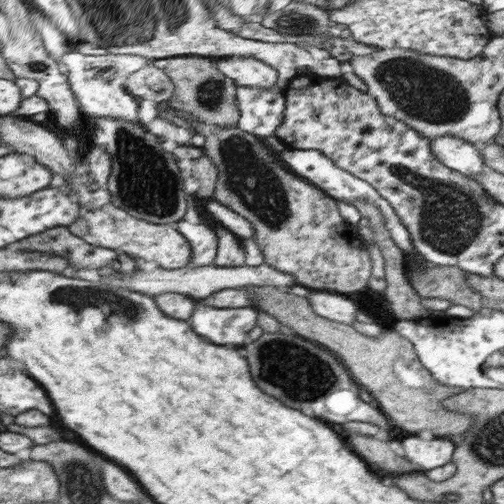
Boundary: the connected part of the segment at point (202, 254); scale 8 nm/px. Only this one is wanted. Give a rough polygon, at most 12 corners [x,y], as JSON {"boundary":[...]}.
{"boundary":[[183,219],[171,223],[191,246],[188,268],[212,265],[214,228]]}

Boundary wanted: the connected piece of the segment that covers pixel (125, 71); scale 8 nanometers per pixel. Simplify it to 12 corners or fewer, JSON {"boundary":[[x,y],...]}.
{"boundary":[[73,54],[57,61],[83,117],[141,126],[129,74],[149,65],[131,54]]}

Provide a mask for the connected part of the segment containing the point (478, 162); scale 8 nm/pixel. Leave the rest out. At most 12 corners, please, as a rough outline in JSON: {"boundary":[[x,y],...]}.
{"boundary":[[461,138],[429,140],[437,160],[475,178],[487,170],[476,146]]}

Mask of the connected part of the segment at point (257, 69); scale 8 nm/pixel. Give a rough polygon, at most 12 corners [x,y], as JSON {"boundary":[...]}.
{"boundary":[[219,58],[239,86],[271,88],[277,74],[255,58]]}

